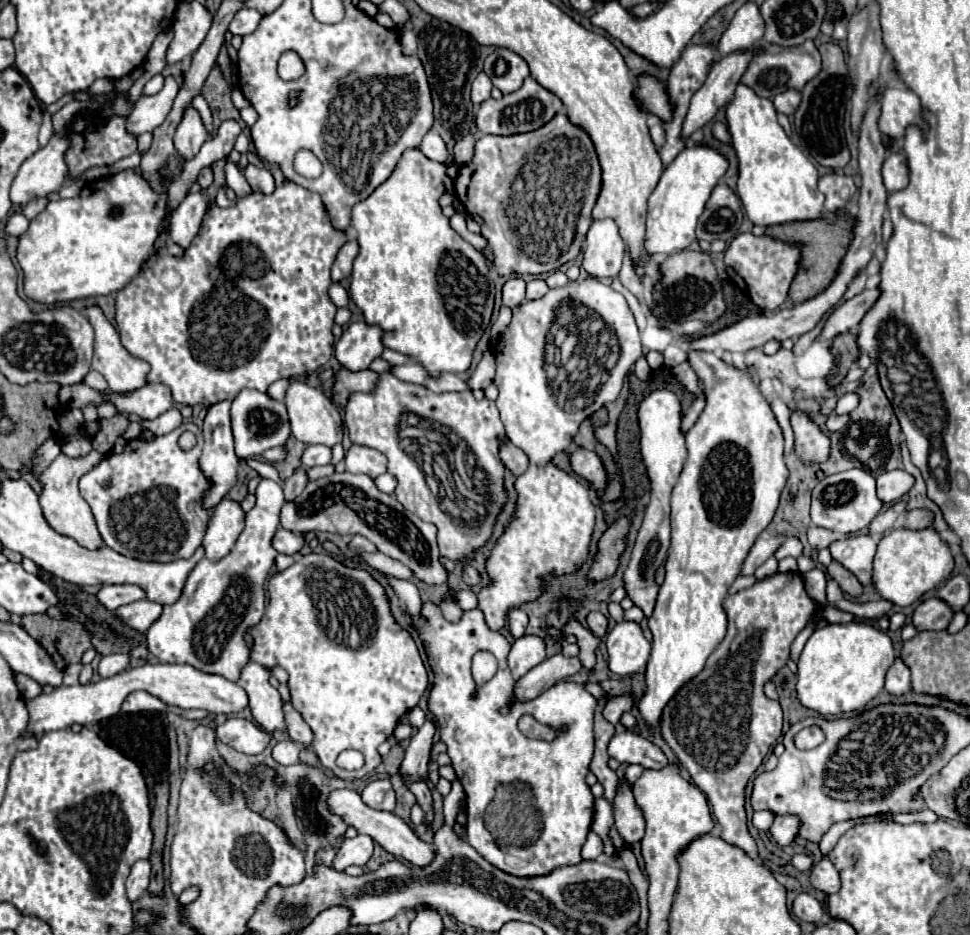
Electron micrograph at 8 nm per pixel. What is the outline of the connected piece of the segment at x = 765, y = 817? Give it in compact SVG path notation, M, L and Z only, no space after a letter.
M755 811L753 815L753 825L759 829L759 831L767 831L771 827L771 821L775 819L775 815L771 811Z

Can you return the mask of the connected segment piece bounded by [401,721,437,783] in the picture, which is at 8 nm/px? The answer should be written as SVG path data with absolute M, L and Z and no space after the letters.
M425 721L425 725L417 731L417 735L413 735L411 745L401 761L401 773L405 775L405 783L411 779L427 777L427 763L431 757L435 733L437 733L435 721Z

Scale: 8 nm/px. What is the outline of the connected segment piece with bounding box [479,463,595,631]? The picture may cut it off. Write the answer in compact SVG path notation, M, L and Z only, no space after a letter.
M553 463L545 467L531 465L517 477L515 489L519 493L515 521L497 541L487 561L487 571L493 585L481 589L479 593L479 609L493 631L499 631L505 625L509 607L539 597L539 575L551 571L575 571L585 561L595 525L595 507L589 501L587 487L557 469Z

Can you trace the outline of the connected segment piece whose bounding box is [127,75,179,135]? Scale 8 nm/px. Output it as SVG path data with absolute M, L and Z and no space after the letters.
M173 75L165 77L165 85L155 95L143 95L135 103L133 113L127 117L127 131L141 135L145 131L155 131L171 111L171 105L179 93L179 83Z

